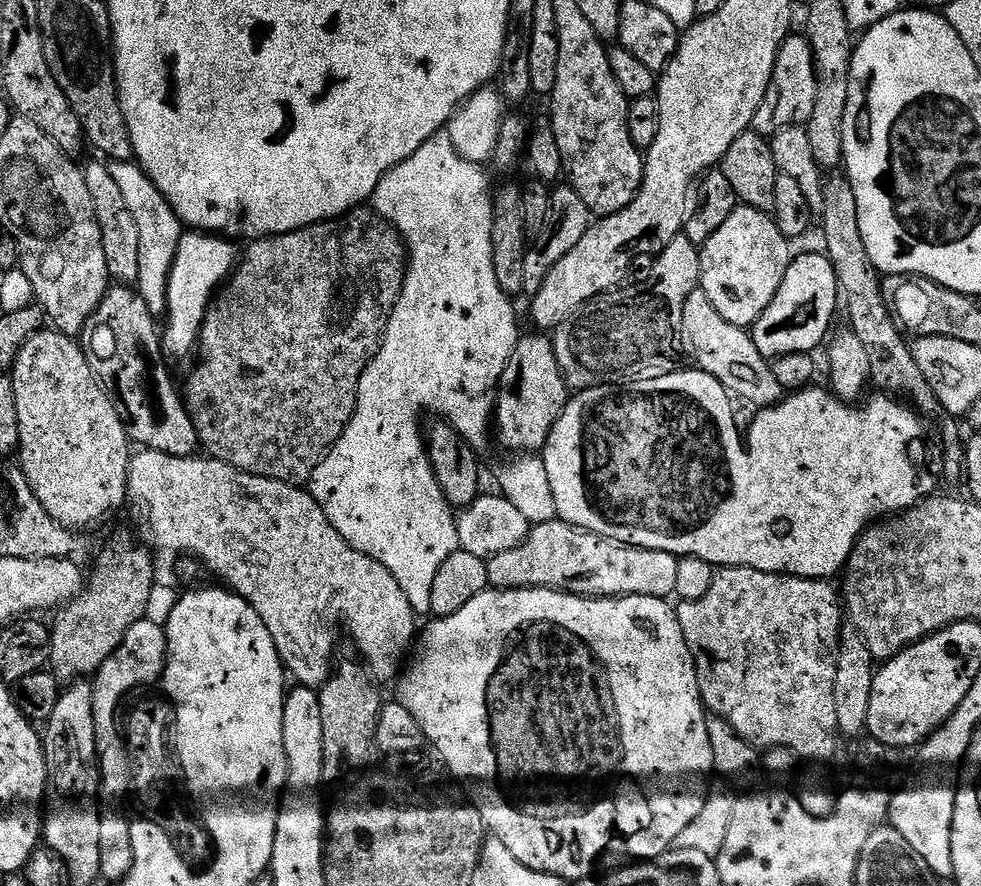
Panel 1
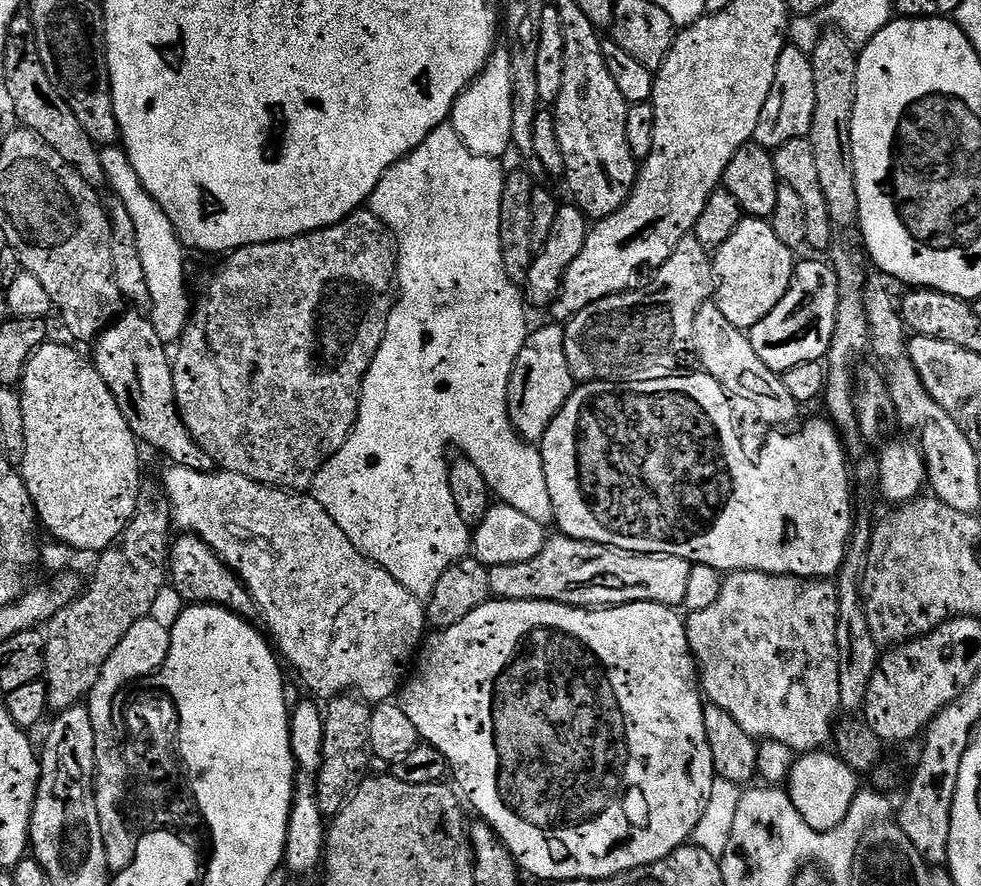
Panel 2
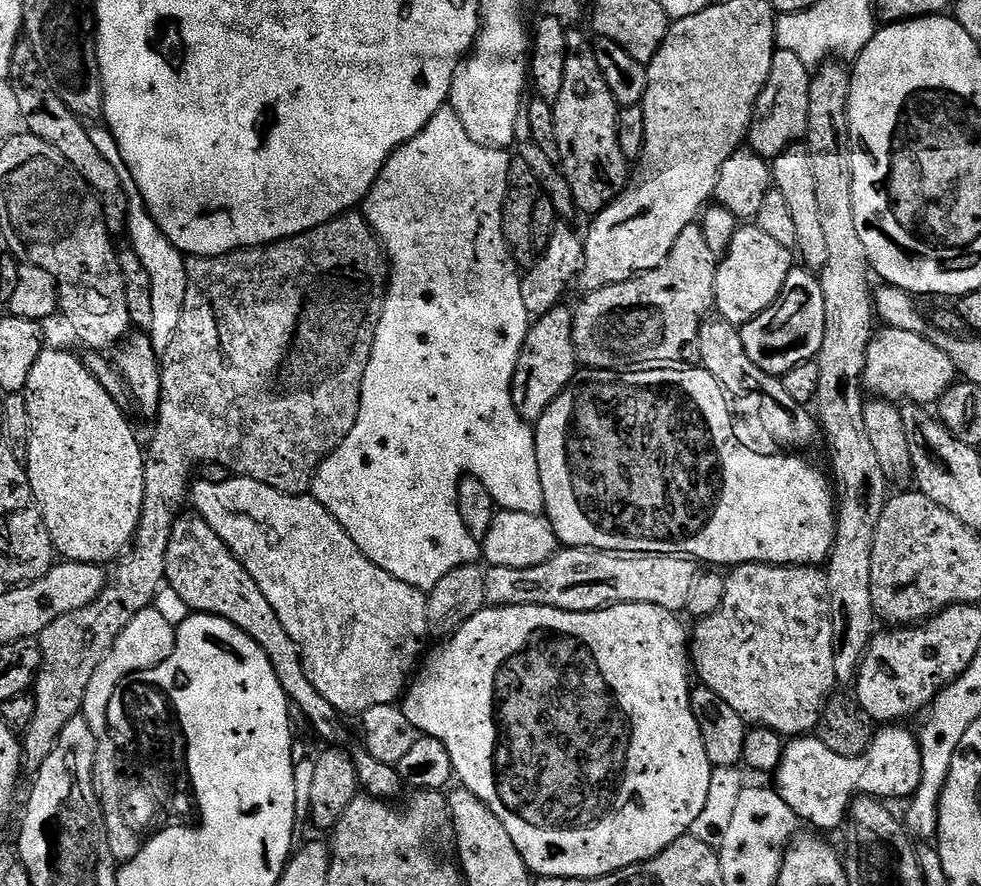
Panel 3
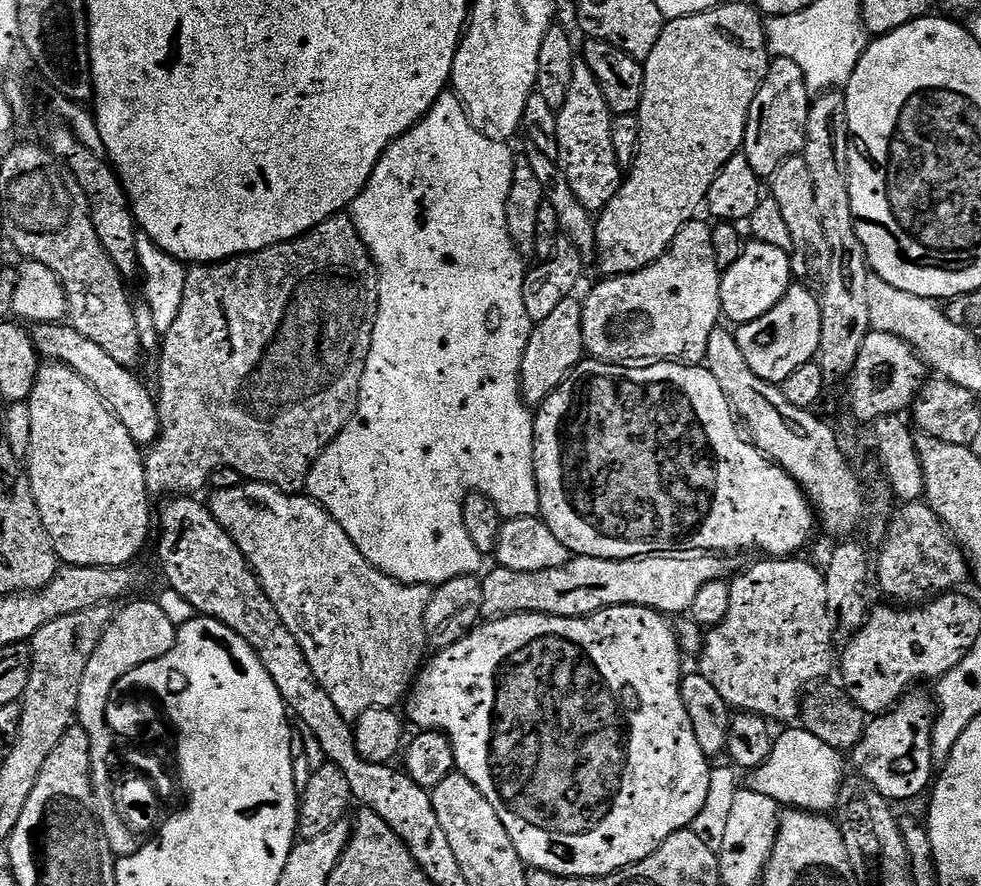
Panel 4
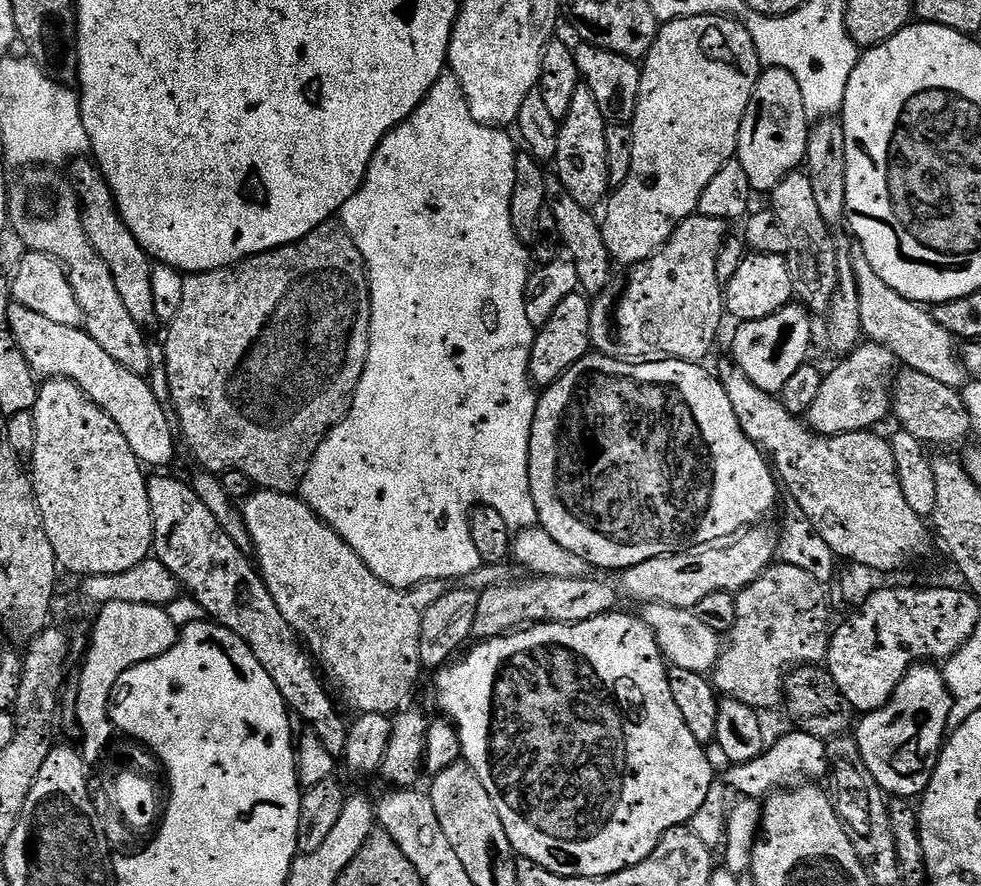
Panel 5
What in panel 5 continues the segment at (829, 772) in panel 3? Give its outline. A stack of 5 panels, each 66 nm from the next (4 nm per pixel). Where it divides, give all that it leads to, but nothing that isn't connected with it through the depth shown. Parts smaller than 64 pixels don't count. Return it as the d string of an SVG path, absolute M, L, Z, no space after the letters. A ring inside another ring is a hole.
M921 662L913 664L904 675L894 694L878 710L859 717L854 728L854 739L860 748L862 758L874 774L878 786L892 798L919 798L928 788L937 762L940 761L940 750L950 732L948 719L952 713L952 695L944 681L944 673L935 663ZM791 730L784 736L788 743L788 748L784 748L777 754L772 746L765 747L761 756L754 758L745 764L731 765L728 773L722 777L723 783L727 785L733 793L749 800L760 800L767 797L773 790L783 790L799 785L801 781L813 772L814 775L825 775L826 772L826 748L823 743L814 743L814 737L809 732ZM812 744L814 745L812 748ZM804 776L804 777L803 777ZM732 788L733 789L732 789Z

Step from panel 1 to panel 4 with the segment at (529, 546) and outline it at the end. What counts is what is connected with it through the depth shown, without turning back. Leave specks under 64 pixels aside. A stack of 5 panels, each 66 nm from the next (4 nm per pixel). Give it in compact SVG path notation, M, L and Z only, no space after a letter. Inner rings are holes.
M706 552L657 554L629 560L577 556L568 559L566 566L533 572L506 570L496 566L482 580L483 615L499 618L516 616L519 612L537 612L547 616L593 616L604 608L633 604L676 618L691 613L694 598L702 591L702 586L706 586L706 582L728 580L733 575L732 564L728 560L731 559L727 555Z

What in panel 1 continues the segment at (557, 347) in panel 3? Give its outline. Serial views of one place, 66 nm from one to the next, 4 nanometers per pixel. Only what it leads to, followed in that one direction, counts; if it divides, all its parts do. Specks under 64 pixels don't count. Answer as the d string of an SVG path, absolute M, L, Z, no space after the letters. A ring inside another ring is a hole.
M521 335L500 379L494 405L494 440L508 454L540 454L570 399L568 383L558 366L556 351L547 335Z

